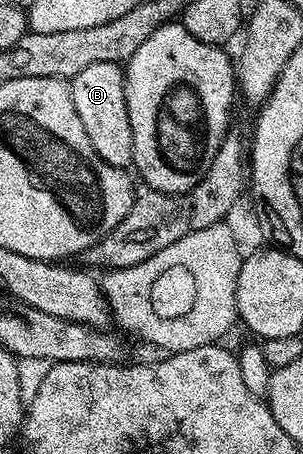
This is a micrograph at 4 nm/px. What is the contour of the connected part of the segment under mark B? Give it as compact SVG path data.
M95 62L95 66L87 66L87 70L79 70L79 74L73 76L69 89L75 114L79 114L79 122L83 122L87 142L91 142L93 152L99 154L101 163L128 169L133 163L133 131L131 118L127 114L122 65Z

